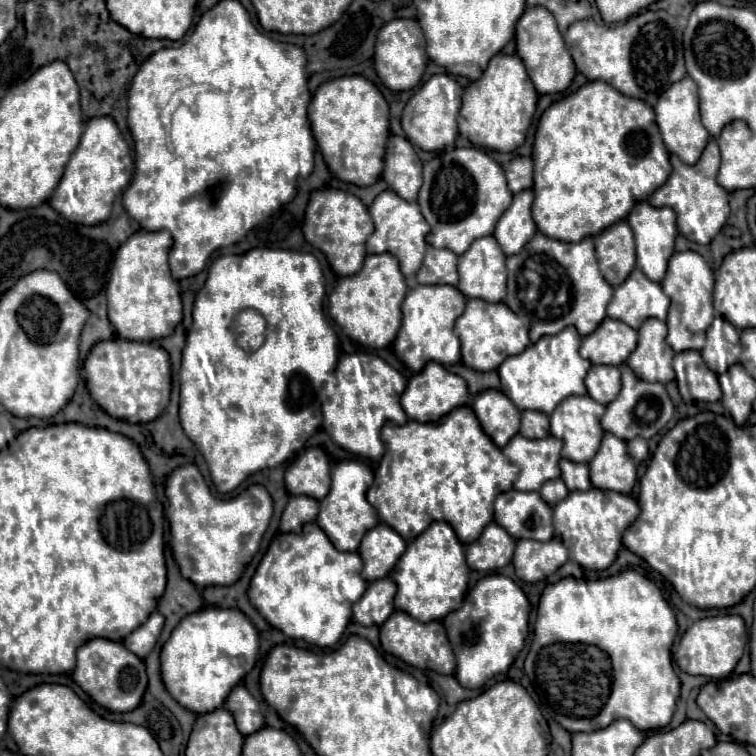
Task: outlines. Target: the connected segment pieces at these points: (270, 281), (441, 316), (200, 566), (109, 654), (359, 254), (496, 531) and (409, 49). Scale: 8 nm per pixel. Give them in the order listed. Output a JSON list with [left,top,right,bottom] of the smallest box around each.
[[179,248,337,493],[395,285,467,371],[165,463,273,589],[73,637,147,713],[303,187,373,275],[465,523,515,571],[375,19,427,91]]

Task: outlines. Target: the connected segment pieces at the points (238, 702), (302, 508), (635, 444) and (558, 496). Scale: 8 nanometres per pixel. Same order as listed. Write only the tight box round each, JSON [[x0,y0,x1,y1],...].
[[225,683,265,735],[279,495,319,533],[627,437,650,463],[539,479,569,505]]

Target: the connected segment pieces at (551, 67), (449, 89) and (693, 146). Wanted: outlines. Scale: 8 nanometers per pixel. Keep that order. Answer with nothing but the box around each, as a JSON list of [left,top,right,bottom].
[[515,7,575,93],[401,75,463,151],[655,77,709,165]]

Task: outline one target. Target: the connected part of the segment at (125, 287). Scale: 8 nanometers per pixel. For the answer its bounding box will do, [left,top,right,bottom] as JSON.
[107,231,183,341]

